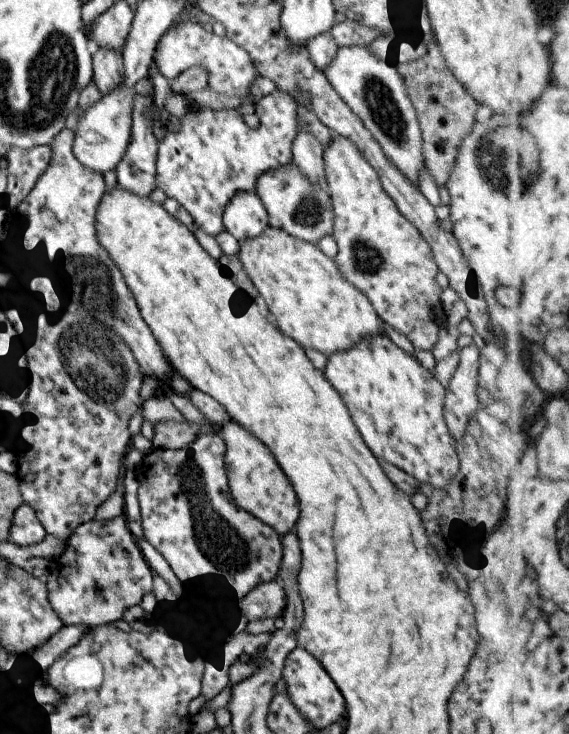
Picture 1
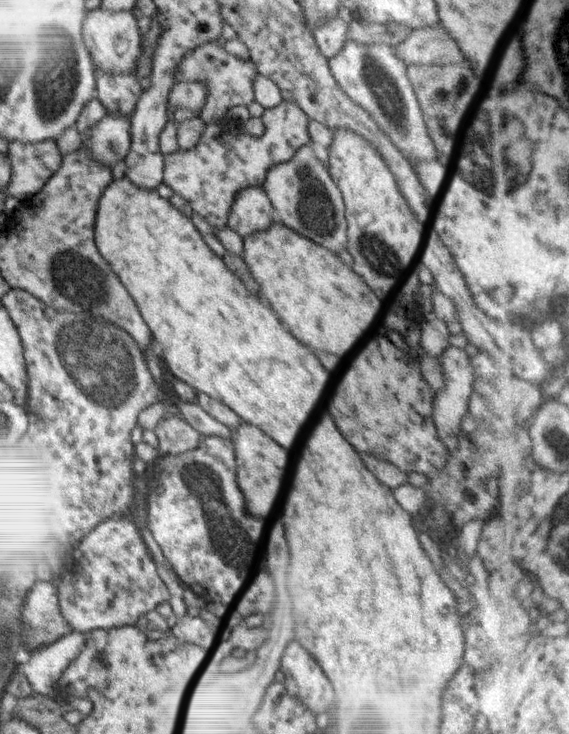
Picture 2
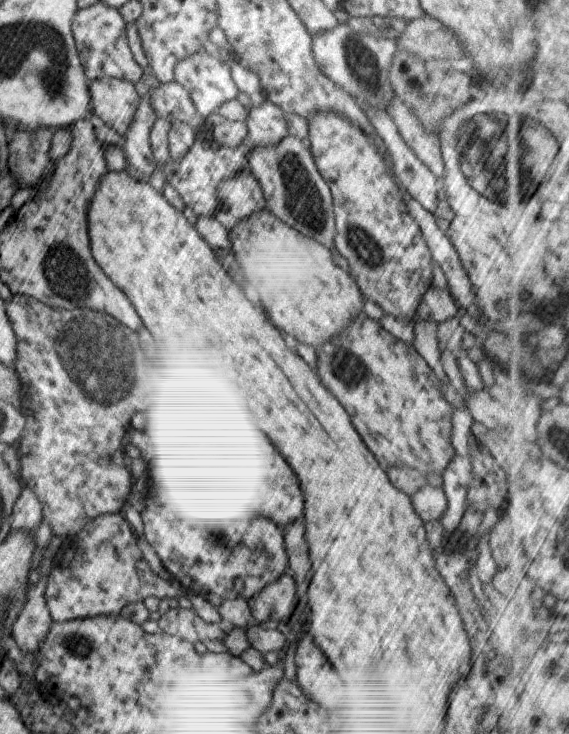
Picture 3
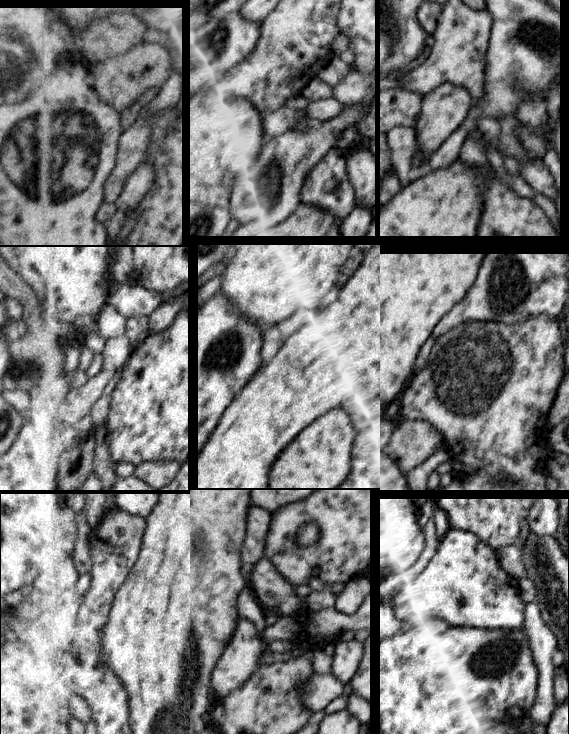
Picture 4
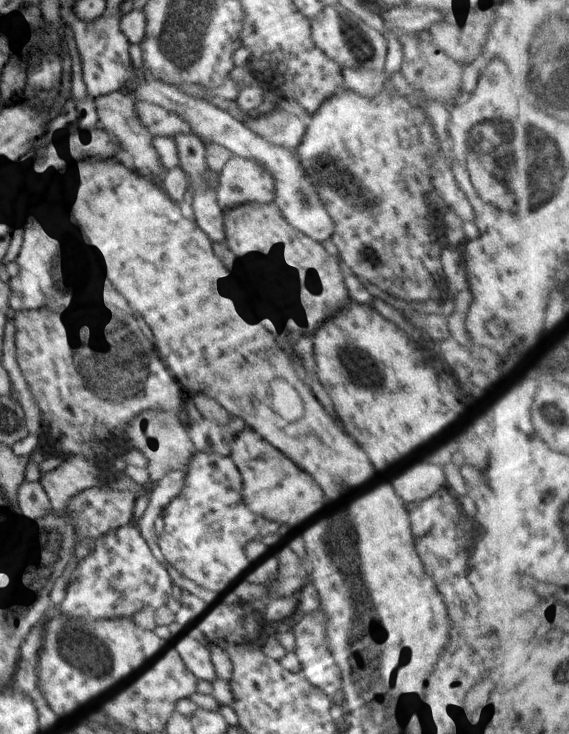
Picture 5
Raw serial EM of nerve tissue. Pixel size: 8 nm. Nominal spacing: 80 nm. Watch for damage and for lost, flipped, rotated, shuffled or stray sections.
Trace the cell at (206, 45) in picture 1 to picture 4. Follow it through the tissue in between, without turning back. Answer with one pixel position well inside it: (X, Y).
(356, 90)

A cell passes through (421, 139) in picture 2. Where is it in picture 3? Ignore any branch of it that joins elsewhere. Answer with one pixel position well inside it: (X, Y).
(360, 63)

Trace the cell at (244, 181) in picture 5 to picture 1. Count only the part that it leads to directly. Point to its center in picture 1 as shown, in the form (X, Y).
(244, 216)

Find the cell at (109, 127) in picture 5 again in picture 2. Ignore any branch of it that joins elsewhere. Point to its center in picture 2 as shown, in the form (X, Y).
(117, 94)

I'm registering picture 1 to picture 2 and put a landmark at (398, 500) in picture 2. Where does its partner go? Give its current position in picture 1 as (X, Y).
(414, 507)

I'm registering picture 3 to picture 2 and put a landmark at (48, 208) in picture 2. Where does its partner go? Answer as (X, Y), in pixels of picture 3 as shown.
(45, 207)

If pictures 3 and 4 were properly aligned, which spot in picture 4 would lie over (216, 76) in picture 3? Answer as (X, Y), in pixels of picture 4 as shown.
(351, 75)

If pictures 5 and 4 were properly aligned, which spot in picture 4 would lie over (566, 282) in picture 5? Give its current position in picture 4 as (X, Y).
(11, 258)

